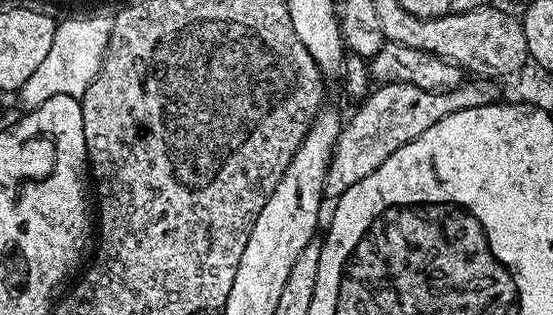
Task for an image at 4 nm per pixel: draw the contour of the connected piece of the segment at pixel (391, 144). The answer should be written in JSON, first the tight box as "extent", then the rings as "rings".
{"extent":[326,82,493,195],"rings":[[[388,82],[377,88],[365,95],[366,103],[348,118],[338,137],[334,155],[326,170],[326,190],[334,190],[335,195],[343,194],[352,184],[376,172],[376,168],[380,168],[380,164],[384,164],[392,152],[399,150],[405,142],[419,138],[444,116],[457,110],[487,106],[493,101],[492,86],[488,82],[466,82],[445,92],[415,86],[412,82]]]}

